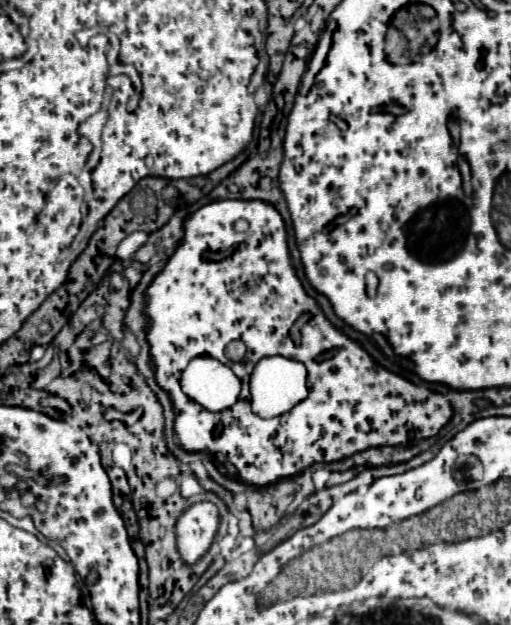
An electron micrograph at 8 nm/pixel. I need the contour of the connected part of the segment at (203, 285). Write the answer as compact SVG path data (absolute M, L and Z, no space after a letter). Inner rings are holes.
M214 200L198 208L184 220L184 238L168 258L166 266L154 276L144 292L146 296L146 340L150 346L150 360L154 366L156 382L170 394L174 406L174 434L186 452L198 452L198 448L212 448L236 468L240 482L264 490L282 478L294 478L316 462L340 462L356 452L368 448L394 446L394 430L398 432L398 444L406 446L414 440L436 436L452 418L452 406L444 394L432 392L426 386L416 386L398 374L392 374L378 366L356 342L336 330L318 304L302 290L298 276L290 264L288 242L282 216L278 210L260 200ZM246 220L248 230L236 232L234 222ZM232 340L246 344L246 356L242 362L230 362L224 356L224 348ZM194 356L212 356L232 366L242 382L242 392L236 406L222 412L208 412L196 406L180 390L180 374ZM266 356L296 358L308 370L308 398L294 406L288 414L274 418L260 418L250 410L248 380L258 360Z

